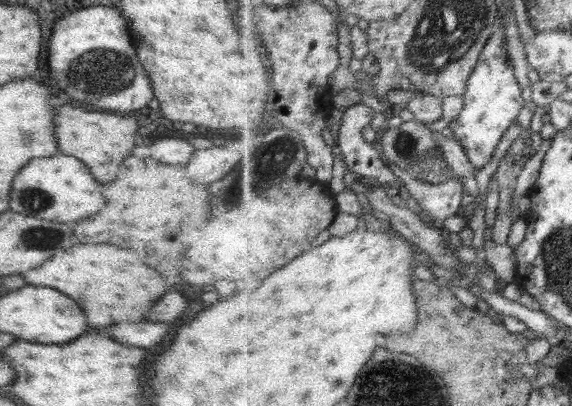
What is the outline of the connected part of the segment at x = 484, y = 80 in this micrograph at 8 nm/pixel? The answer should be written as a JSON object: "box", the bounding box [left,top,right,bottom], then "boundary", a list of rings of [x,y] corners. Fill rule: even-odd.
{"box":[448,27,524,171],"boundary":[[[502,27],[495,30],[488,44],[484,46],[480,61],[468,80],[467,92],[463,96],[463,110],[448,126],[454,133],[455,139],[462,145],[475,171],[479,171],[491,162],[501,138],[505,136],[509,126],[517,120],[521,108],[524,107],[521,96],[523,90],[515,78],[515,70],[507,54],[503,30]]]}

